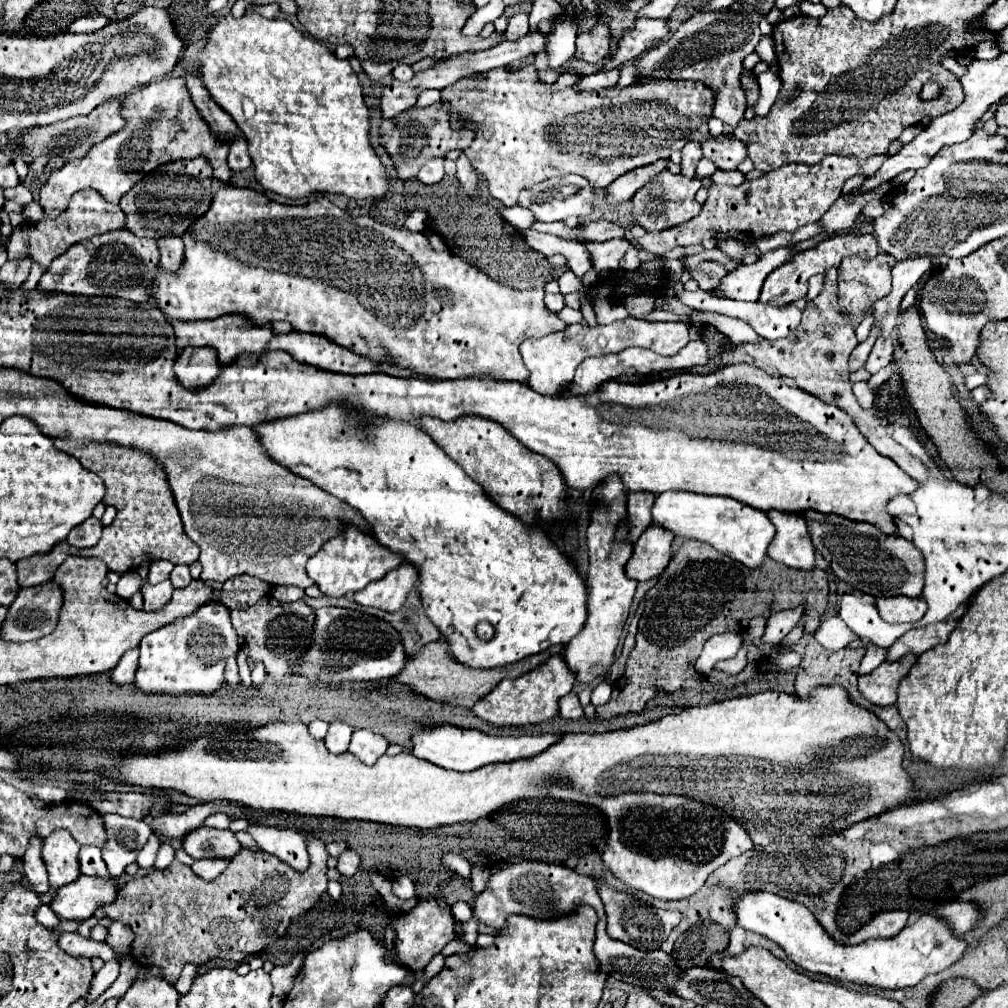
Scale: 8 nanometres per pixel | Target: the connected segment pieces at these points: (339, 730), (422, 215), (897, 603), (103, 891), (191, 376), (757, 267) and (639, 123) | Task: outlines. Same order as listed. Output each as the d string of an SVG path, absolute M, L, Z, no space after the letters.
M334 722L334 724L330 724L330 730L328 730L326 738L324 738L328 750L330 750L332 754L344 754L344 752L348 750L352 732L354 732L354 728L348 726L348 724L344 724L344 722Z
M416 208L414 212L408 214L404 227L412 232L424 232L424 222L426 222L426 210L424 208Z
M908 596L878 598L876 606L880 610L880 616L890 624L918 622L926 614L926 602L922 598L908 598Z
M82 874L56 892L50 908L58 920L86 920L96 908L112 904L114 900L116 886L110 880Z
M186 348L174 364L176 380L184 388L204 388L220 374L220 364L212 348Z
M790 246L772 250L764 254L756 264L742 264L736 272L730 272L724 276L718 288L712 290L712 294L720 298L732 298L732 300L744 300L744 302L756 302L760 296L760 288L766 280L766 276L776 268L788 262L794 256Z
M534 66L520 72L496 68L488 72L488 78L462 78L442 90L442 100L450 104L450 126L454 130L474 130L476 136L466 148L466 156L486 178L490 196L502 204L516 204L522 188L564 174L580 174L592 182L592 188L604 188L624 172L652 164L660 158L670 158L674 150L682 150L690 140L700 140L700 144L708 142L708 118L714 108L714 92L702 82L648 80L646 84L640 84L640 88L628 86L622 90L600 88L576 92L570 86L554 92L550 84L538 82Z

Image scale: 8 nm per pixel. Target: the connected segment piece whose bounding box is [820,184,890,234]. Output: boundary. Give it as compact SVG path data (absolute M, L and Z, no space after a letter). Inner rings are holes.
M882 184L882 186L878 186L874 192L862 194L862 196L860 196L858 200L854 200L854 202L844 202L842 198L836 200L836 202L832 204L832 208L820 218L820 224L822 224L820 234L834 234L834 232L838 232L838 230L850 228L850 226L856 222L856 218L860 216L860 212L862 212L862 208L866 206L866 202L876 200L876 198L882 198L882 196L888 192L888 188L890 188L890 184Z

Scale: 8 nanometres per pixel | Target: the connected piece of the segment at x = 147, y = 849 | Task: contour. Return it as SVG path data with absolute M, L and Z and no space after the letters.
M150 836L150 840L146 842L146 846L138 852L138 860L136 860L136 864L138 864L140 868L152 868L154 860L156 860L156 852L158 852L158 848L160 848L160 844L158 844L156 836Z

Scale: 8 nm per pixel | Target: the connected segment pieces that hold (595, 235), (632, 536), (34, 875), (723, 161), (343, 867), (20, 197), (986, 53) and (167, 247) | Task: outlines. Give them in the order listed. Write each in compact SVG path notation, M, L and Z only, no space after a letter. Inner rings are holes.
M598 220L586 226L580 226L576 238L578 242L604 242L612 238L624 238L624 228L608 220Z
M630 492L628 494L628 520L630 524L626 528L618 528L616 536L620 540L636 540L650 524L652 524L652 504L654 504L652 492Z
M34 836L30 840L30 846L24 854L24 874L36 894L46 894L50 890L48 886L48 874L44 862L40 860L40 850L42 850L42 840Z
M716 136L714 140L720 140L720 142L702 144L702 152L720 170L734 170L746 158L744 144L734 136Z
M344 850L340 856L338 856L338 866L336 870L342 874L342 876L354 876L356 870L358 870L358 864L360 864L360 856L352 850Z
M18 184L16 188L4 190L4 196L6 196L6 200L14 200L14 202L20 202L24 206L32 202L32 192L24 184Z
M994 41L981 42L974 49L974 57L983 60L992 60L1000 54L1000 48Z
M166 236L158 240L160 252L162 252L162 260L160 266L166 272L178 272L180 264L184 264L184 242L178 236Z

